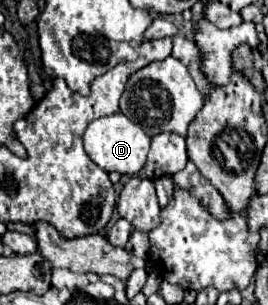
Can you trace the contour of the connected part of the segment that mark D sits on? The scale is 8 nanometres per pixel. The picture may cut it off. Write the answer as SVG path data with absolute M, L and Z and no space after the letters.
M121 112L93 120L87 126L85 136L83 136L85 152L97 166L101 166L107 172L119 172L119 174L129 174L129 176L137 174L145 166L147 152L149 152L149 140L151 138Z

